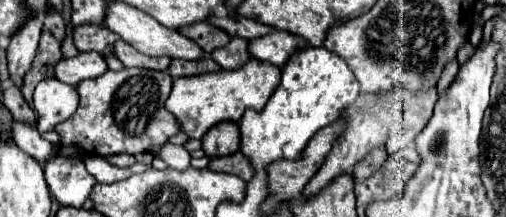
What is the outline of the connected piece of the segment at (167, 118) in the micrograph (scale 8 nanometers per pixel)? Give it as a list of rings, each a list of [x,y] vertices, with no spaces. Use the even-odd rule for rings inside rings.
[[[123,68],[121,72],[107,70],[103,76],[83,80],[77,86],[81,96],[77,112],[57,124],[63,146],[79,146],[87,154],[109,156],[109,154],[139,154],[151,146],[165,144],[175,136],[181,126],[177,118],[165,108],[165,100],[173,88],[169,72],[145,70],[145,68]]]

